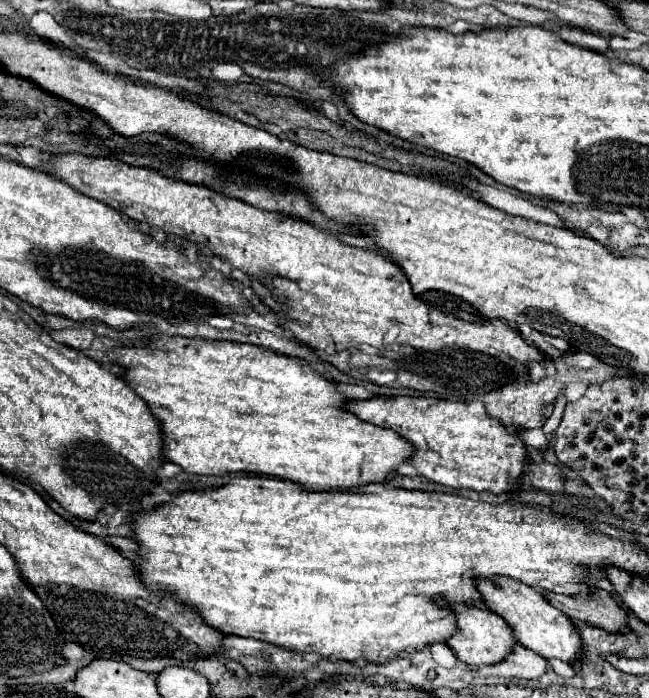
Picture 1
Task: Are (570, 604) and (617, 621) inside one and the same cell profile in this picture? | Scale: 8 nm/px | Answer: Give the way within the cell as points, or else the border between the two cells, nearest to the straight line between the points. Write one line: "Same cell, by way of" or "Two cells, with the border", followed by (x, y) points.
Same cell, by way of (595, 611)

